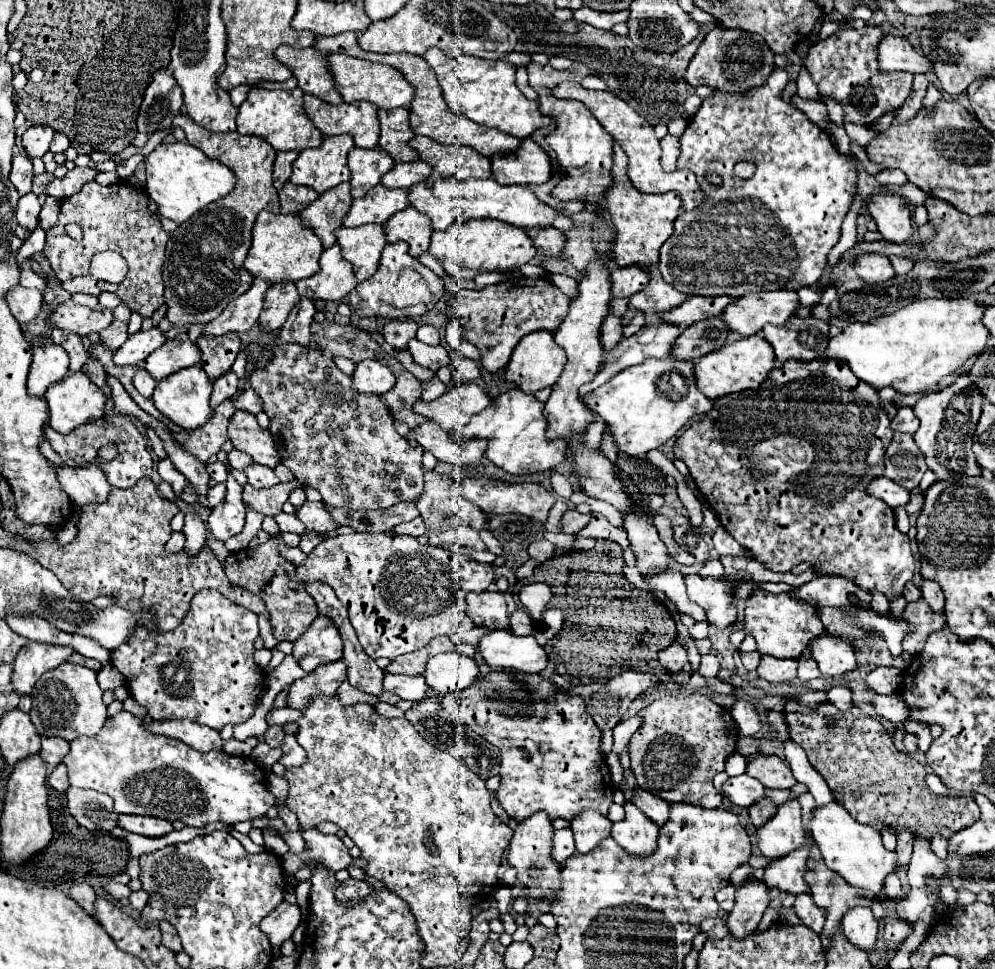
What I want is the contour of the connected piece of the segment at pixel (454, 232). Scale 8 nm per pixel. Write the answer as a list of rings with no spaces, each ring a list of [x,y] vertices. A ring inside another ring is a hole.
[[[499,220],[455,222],[445,232],[433,232],[429,252],[445,268],[445,272],[457,280],[475,278],[481,272],[519,270],[537,254],[531,238],[527,238],[523,228],[507,226],[507,222],[499,222]]]

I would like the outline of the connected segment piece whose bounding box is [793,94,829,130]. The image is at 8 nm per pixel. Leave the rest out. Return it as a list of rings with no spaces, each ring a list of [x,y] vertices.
[[[795,94],[793,96],[793,104],[801,112],[805,112],[809,116],[809,120],[815,122],[819,128],[823,128],[823,130],[827,128],[827,116],[829,116],[829,112],[827,112],[827,104],[823,100],[803,100],[803,98],[799,98]]]

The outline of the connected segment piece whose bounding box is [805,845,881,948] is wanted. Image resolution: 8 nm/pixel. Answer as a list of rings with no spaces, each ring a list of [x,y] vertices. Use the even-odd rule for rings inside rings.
[[[814,845],[810,850],[809,858],[806,863],[805,880],[807,880],[809,888],[811,888],[811,894],[813,894],[815,904],[827,910],[827,920],[825,920],[825,926],[823,926],[823,932],[821,932],[823,948],[829,946],[829,938],[833,936],[833,932],[837,930],[837,926],[839,926],[839,922],[841,922],[841,916],[843,916],[849,908],[853,908],[853,906],[869,906],[871,902],[881,901],[873,892],[851,886],[849,882],[843,882],[843,878],[839,878],[839,874],[833,872],[833,870],[829,870],[824,864],[824,860],[817,845]]]

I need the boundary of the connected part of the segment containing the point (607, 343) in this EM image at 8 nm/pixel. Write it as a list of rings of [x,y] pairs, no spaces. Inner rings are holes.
[[[609,310],[609,314],[605,316],[603,324],[601,324],[601,346],[603,346],[603,352],[609,354],[611,350],[615,350],[615,346],[619,344],[619,340],[623,338],[621,334],[621,316],[617,316],[613,310]]]

